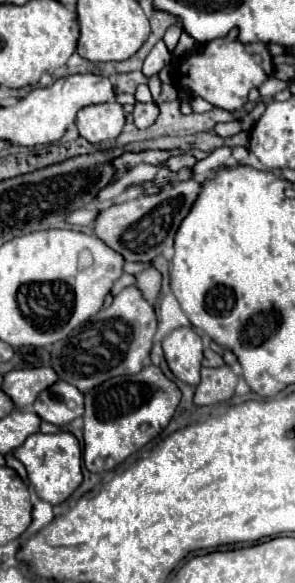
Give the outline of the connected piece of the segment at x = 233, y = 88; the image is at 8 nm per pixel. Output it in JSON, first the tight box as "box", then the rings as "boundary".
{"box":[173,31,273,111],"boundary":[[[231,31],[227,39],[213,39],[199,51],[187,55],[181,63],[177,61],[173,71],[175,87],[183,87],[191,95],[199,95],[213,107],[225,111],[237,111],[247,103],[247,95],[253,87],[261,87],[263,81],[273,77],[273,57],[265,43],[239,43],[237,31]]]}

